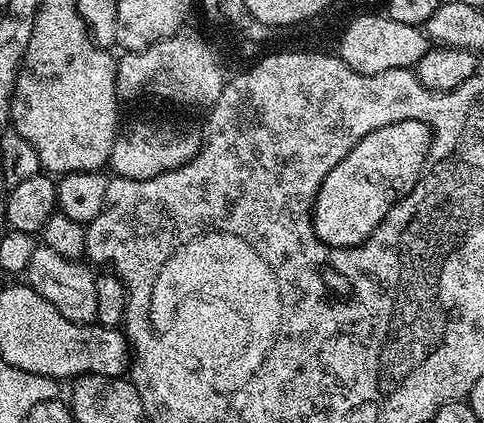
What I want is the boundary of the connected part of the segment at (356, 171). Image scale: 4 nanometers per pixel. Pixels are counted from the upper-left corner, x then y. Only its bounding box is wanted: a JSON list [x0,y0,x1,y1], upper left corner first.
[312,119,431,248]

